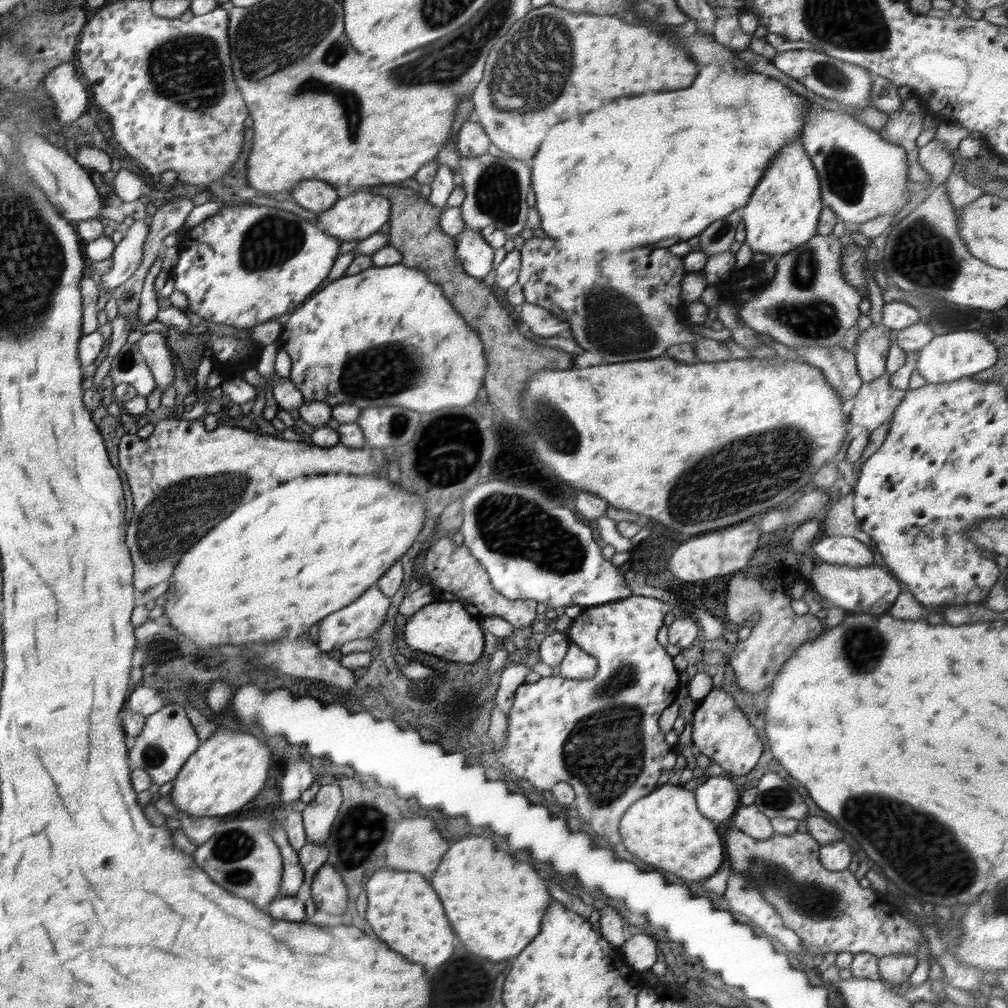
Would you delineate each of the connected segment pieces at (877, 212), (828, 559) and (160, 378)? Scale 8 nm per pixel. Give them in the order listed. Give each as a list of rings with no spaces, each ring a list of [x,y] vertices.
[[[809,103],[811,106],[805,114],[801,143],[818,173],[823,208],[831,208],[847,225],[859,225],[886,213],[897,218],[899,210],[909,203],[913,194],[906,190],[906,151],[901,146],[886,142],[877,131],[857,121],[846,110],[819,110]]]
[[[825,537],[808,550],[818,561],[835,565],[868,566],[874,563],[874,550],[854,537]]]
[[[150,332],[140,338],[138,346],[155,378],[157,387],[164,392],[174,382],[175,374],[178,372],[172,365],[173,357],[165,336]]]

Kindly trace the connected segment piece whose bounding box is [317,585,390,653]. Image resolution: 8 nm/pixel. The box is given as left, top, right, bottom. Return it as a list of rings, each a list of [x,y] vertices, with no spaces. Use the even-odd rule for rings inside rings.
[[[370,586],[360,598],[356,598],[356,602],[320,622],[319,649],[328,653],[336,645],[370,637],[382,626],[388,606],[390,597],[382,594],[378,586]]]

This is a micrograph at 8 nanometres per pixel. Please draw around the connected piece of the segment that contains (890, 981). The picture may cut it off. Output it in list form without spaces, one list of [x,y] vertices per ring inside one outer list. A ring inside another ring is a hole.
[[[889,954],[878,959],[878,976],[886,985],[900,986],[908,982],[908,977],[918,966],[917,955]]]

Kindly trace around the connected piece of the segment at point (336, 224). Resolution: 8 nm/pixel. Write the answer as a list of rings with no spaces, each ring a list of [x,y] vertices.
[[[358,190],[352,196],[339,198],[328,210],[316,212],[316,220],[326,234],[339,238],[343,243],[361,241],[372,236],[386,224],[390,213],[391,202],[387,198],[372,194],[370,190]]]

